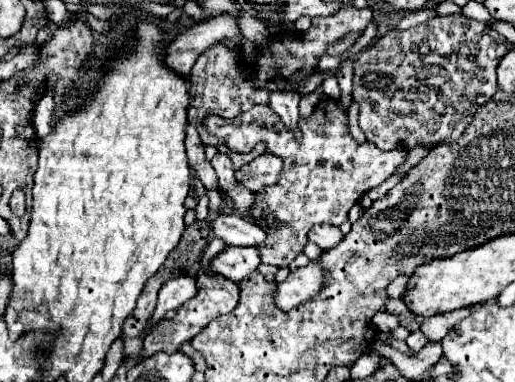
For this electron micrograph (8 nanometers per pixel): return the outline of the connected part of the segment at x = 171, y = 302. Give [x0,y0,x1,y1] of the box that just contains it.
[151,277,197,325]

